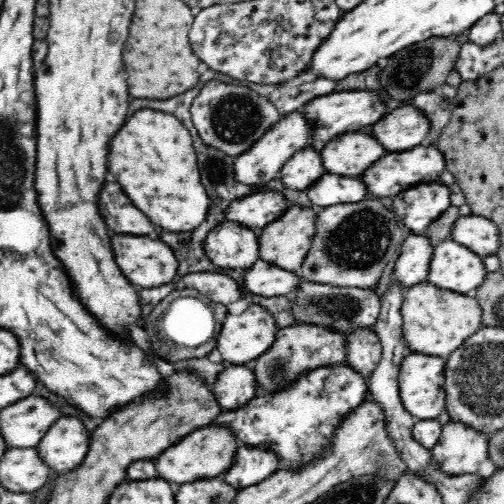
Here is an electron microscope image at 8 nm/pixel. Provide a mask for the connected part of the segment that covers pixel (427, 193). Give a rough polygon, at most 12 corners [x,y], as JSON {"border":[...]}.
{"border":[[436,180],[396,194],[391,211],[420,235],[450,206]]}

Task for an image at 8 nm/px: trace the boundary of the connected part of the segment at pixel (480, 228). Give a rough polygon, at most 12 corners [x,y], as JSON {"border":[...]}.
{"border":[[488,218],[454,222],[450,239],[485,257],[500,244]]}

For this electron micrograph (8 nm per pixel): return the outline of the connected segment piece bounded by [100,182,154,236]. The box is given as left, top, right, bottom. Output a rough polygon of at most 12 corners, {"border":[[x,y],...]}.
{"border":[[120,184],[100,190],[100,214],[116,233],[142,236],[154,224]]}

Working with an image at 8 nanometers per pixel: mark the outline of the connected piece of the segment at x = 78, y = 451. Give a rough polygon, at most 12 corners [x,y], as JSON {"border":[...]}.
{"border":[[61,417],[34,446],[54,472],[79,466],[90,432]]}

